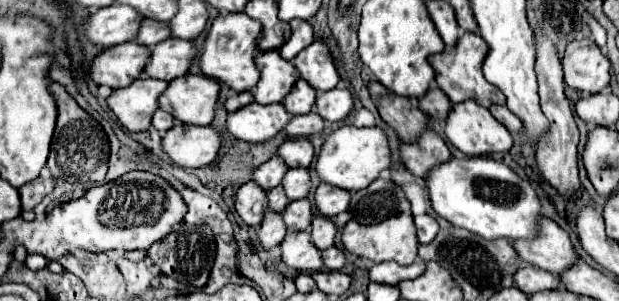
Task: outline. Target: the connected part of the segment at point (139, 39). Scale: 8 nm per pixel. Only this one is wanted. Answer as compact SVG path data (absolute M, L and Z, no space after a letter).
M142 19L140 29L138 29L138 35L136 35L136 43L146 45L146 47L152 47L152 45L156 45L156 43L160 43L160 41L166 41L168 37L170 37L170 27L168 27L168 23Z

